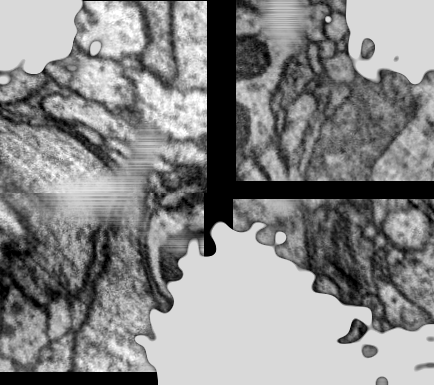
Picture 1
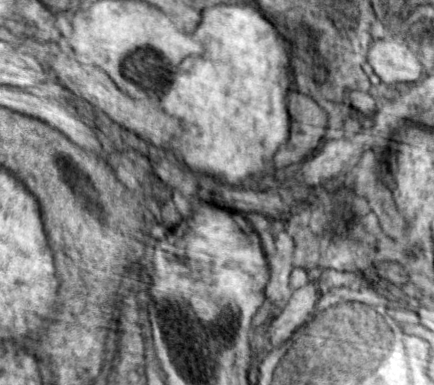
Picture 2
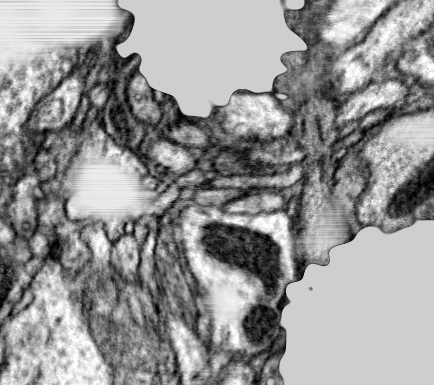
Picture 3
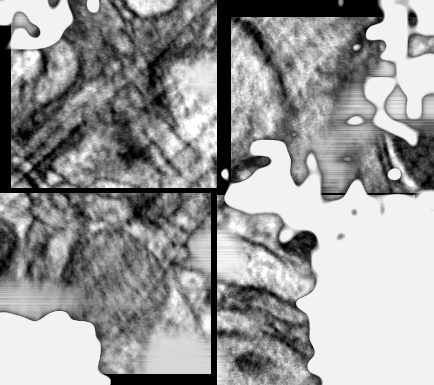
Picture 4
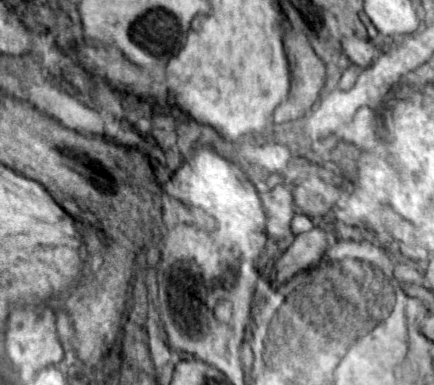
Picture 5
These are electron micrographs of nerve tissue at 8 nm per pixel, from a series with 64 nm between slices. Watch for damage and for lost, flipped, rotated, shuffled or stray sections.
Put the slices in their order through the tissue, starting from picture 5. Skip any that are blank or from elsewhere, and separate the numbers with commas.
5, 2, 4, 1, 3

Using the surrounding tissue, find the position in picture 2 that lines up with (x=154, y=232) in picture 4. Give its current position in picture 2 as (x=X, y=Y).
(x=386, y=298)

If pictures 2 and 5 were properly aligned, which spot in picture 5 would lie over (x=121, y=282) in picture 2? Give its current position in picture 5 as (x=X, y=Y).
(x=134, y=239)

